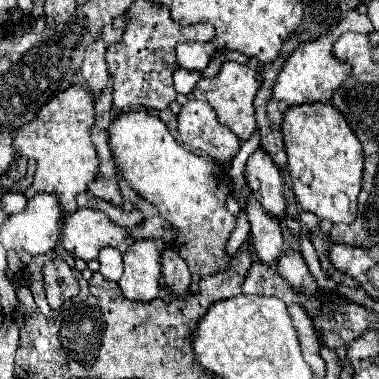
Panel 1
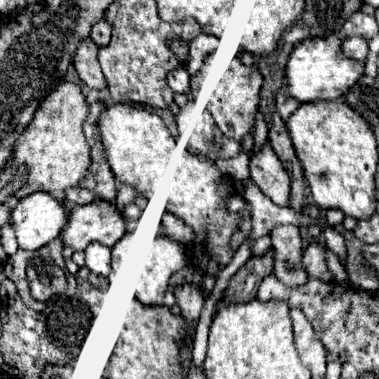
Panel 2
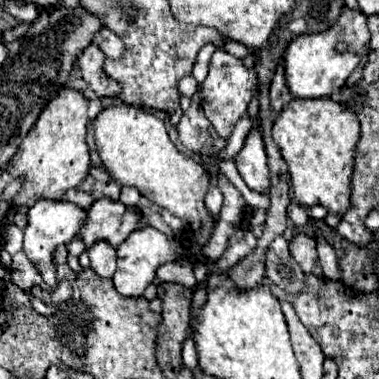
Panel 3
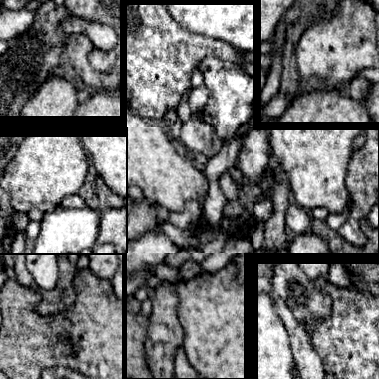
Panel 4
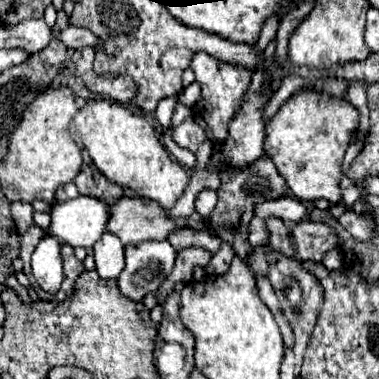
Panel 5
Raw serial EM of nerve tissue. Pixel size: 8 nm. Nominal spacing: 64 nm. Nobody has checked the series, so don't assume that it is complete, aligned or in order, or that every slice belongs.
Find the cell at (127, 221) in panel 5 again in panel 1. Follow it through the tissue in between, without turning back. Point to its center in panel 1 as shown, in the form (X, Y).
(83, 235)

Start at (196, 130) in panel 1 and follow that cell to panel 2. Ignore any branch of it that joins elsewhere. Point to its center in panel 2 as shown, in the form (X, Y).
(201, 133)

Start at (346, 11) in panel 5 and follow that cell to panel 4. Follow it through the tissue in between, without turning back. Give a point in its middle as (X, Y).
(334, 52)

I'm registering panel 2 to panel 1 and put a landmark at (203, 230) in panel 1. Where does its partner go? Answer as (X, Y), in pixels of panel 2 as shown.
(216, 231)

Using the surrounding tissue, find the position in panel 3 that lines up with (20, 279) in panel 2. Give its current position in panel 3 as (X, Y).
(27, 284)

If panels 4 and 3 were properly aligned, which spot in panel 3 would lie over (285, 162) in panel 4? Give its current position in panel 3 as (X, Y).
(283, 157)

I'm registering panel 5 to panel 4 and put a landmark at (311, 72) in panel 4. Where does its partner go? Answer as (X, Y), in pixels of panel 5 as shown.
(302, 72)

